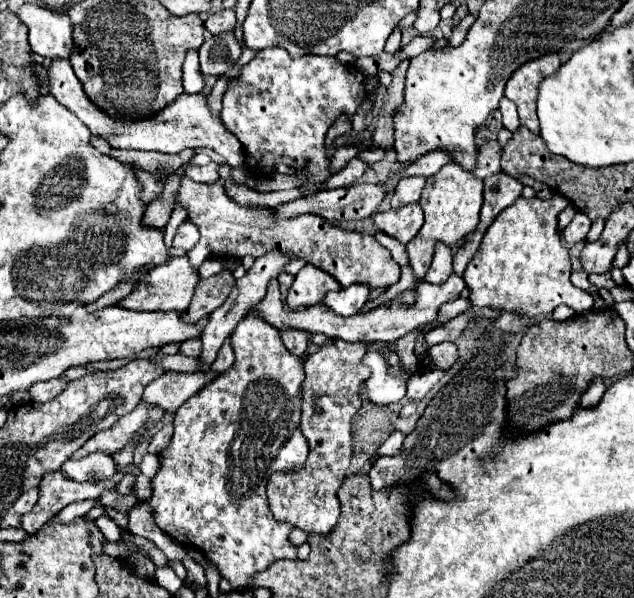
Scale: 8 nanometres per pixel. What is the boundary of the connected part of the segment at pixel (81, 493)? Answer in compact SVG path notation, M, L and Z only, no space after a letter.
M60 470L50 472L40 482L40 496L38 496L36 508L32 508L30 512L26 512L22 516L22 528L28 534L34 534L42 528L44 522L48 522L64 506L68 506L76 500L98 498L98 496L102 496L104 488L113 488L121 480L122 476L115 474L111 479L99 481L98 484L90 484L90 482L68 480Z

